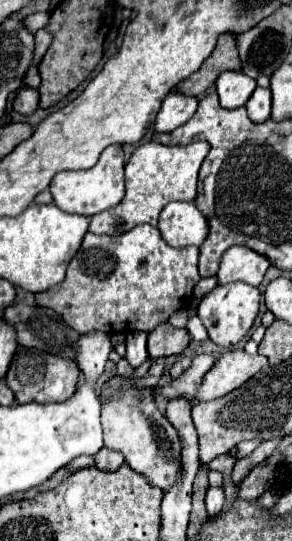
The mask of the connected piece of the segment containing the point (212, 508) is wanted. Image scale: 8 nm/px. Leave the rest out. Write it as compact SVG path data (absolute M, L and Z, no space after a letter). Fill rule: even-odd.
M221 487L207 489L205 507L207 507L207 515L209 517L217 517L223 511L223 507L225 507L225 495L223 495L223 489Z

